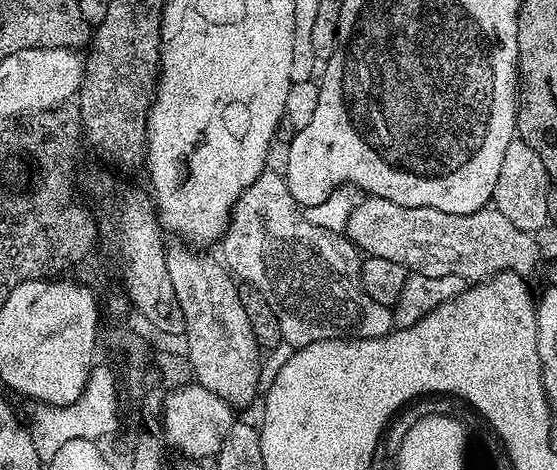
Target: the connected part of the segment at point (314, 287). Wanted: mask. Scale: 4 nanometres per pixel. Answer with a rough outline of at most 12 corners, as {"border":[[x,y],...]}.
{"border":[[273,168],[234,202],[221,261],[290,348],[383,338],[394,311],[349,238]]}

